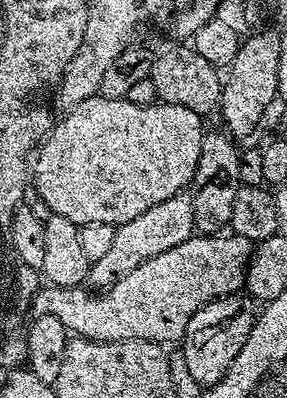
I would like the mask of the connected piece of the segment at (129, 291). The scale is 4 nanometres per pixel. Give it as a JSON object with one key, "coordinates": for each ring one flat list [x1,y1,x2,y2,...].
{"coordinates":[[194,233,187,241,175,245,175,249,167,249,167,253,152,255,150,259,131,269,131,273,117,276,104,290,90,289,85,285,42,286,33,299,32,314,57,316,74,336,98,339,101,343,144,341,169,345,172,339,184,340,187,325,200,307,224,295,236,295,245,287,249,263,255,252,254,240,236,233,221,234,225,233]]}

